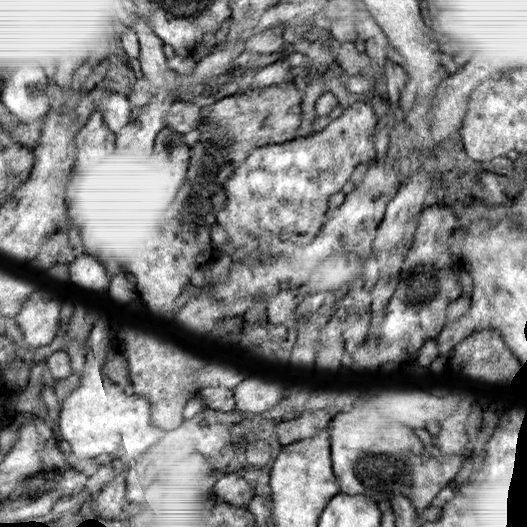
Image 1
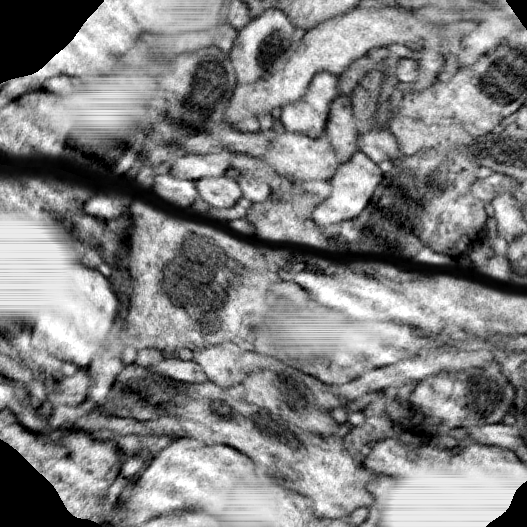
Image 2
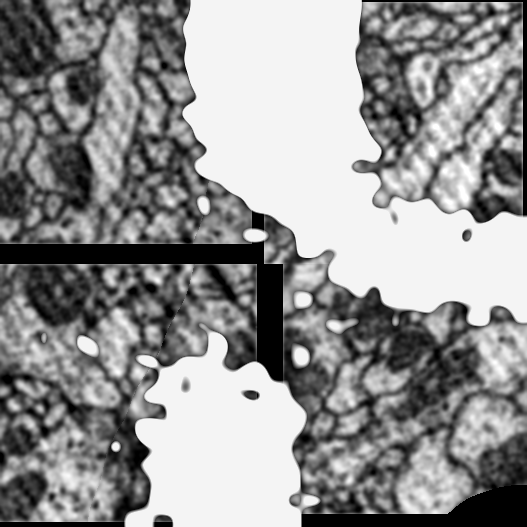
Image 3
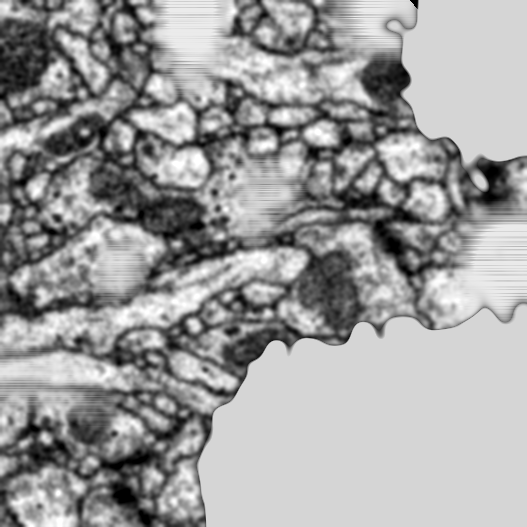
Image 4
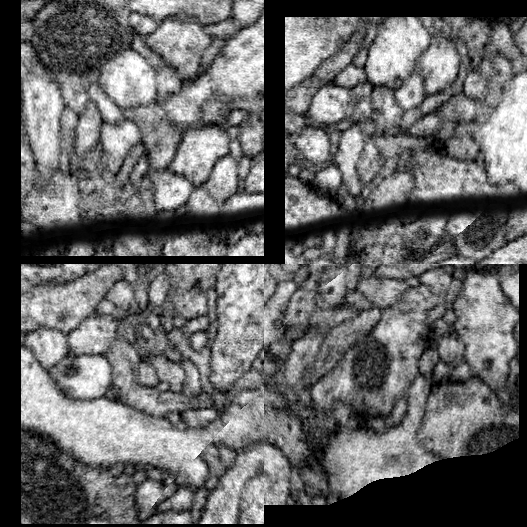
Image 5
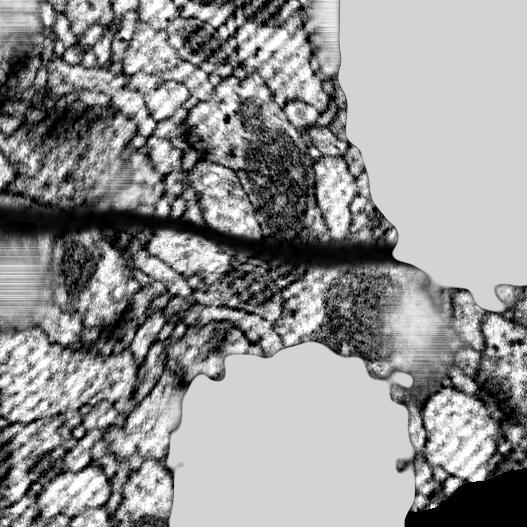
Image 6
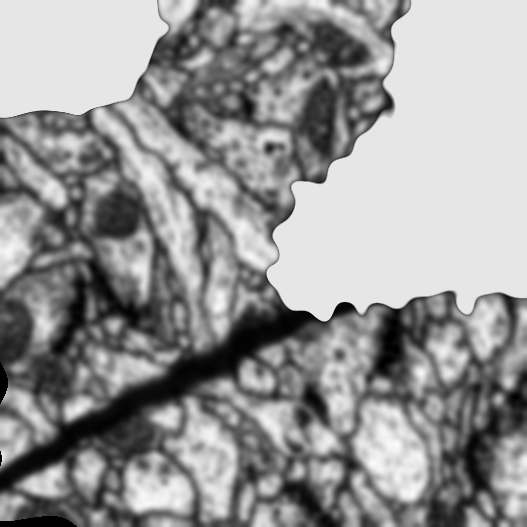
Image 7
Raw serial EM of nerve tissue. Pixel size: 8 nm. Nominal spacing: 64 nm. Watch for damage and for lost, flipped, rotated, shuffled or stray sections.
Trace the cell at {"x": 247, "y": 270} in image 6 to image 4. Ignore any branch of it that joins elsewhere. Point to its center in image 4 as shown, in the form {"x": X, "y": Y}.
{"x": 240, "y": 346}

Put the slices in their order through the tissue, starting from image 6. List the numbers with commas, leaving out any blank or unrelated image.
6, 2, 3, 7, 4, 1, 5

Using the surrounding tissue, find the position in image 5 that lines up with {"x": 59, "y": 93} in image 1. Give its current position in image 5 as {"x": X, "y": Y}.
{"x": 142, "y": 123}

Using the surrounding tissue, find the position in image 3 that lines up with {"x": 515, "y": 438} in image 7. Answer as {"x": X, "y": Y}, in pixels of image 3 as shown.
{"x": 88, "y": 443}

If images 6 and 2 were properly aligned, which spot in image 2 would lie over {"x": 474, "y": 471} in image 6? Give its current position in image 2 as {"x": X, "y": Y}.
{"x": 44, "y": 340}

